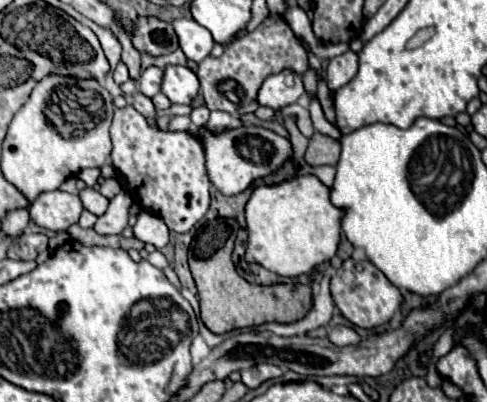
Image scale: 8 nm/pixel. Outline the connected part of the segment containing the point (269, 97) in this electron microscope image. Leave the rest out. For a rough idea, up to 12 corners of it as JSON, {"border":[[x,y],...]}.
{"border":[[286,70],[268,76],[258,104],[280,110],[304,94],[302,78]]}

